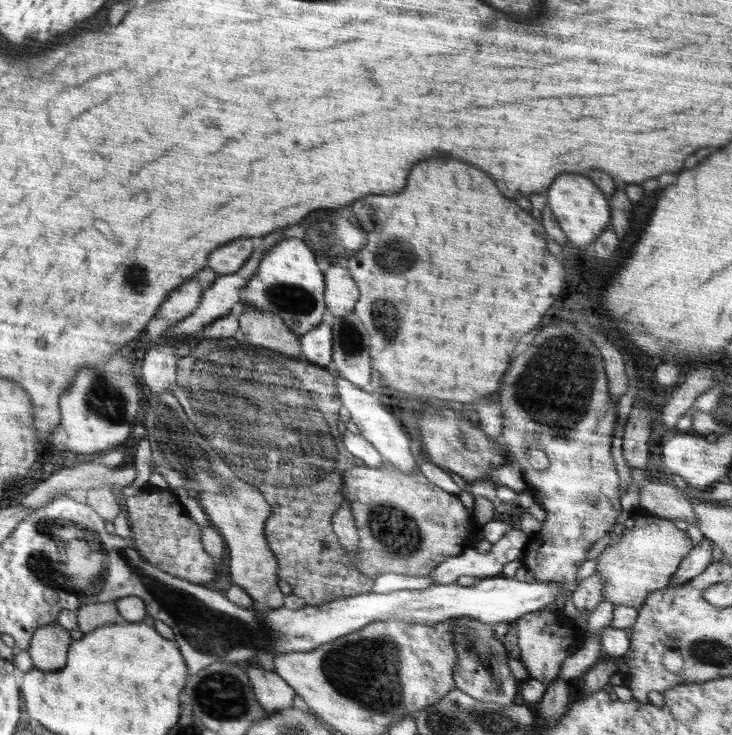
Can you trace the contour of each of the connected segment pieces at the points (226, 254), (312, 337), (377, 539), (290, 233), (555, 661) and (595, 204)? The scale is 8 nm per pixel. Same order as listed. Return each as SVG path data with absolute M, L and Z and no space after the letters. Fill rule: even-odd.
M238 238L236 242L228 242L214 250L206 267L210 267L218 277L232 274L252 256L254 249L252 238Z
M320 323L301 337L302 355L318 367L332 367L333 334L331 326Z
M385 459L376 467L359 464L360 466L357 464L354 468L345 470L342 494L350 502L359 536L359 552L352 562L362 574L373 579L389 572L428 577L443 560L476 546L473 536L478 531L483 534L483 527L475 522L473 512L466 511L459 496L448 494L434 484L430 486L432 481L418 469L404 474Z
M350 206L336 208L336 210L314 210L296 226L290 226L284 232L284 238L300 238L310 247L316 257L317 265L325 271L329 266L345 263L351 256L366 244L366 232L358 224Z
M541 609L517 619L519 660L527 666L529 678L542 682L547 687L558 677L564 661L572 656L584 643L587 630L582 630L574 621L562 613Z
M564 174L558 176L552 186L548 188L548 206L555 219L565 232L567 240L582 248L590 248L593 240L596 240L611 221L611 212L605 194L594 186L592 180L580 176L580 174Z

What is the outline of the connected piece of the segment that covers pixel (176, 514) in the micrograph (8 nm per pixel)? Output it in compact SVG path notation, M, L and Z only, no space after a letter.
M148 485L138 496L126 501L130 541L144 559L160 570L194 584L205 584L214 579L216 564L204 550L202 528L189 517L188 511L172 490Z

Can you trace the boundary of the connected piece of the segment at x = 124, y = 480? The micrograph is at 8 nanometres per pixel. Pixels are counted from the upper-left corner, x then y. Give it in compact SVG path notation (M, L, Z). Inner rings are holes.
M81 463L70 468L60 468L43 481L38 481L36 488L28 492L19 505L29 509L38 509L54 499L56 495L71 489L96 489L106 487L121 490L136 480L136 474L118 474L115 468L102 463Z

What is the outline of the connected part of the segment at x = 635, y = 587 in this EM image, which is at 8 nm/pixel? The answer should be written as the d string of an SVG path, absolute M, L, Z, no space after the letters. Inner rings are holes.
M637 512L634 527L621 535L614 545L608 545L599 555L596 573L605 578L603 598L612 604L640 607L655 590L665 589L681 559L693 549L686 531L677 529L670 518Z

